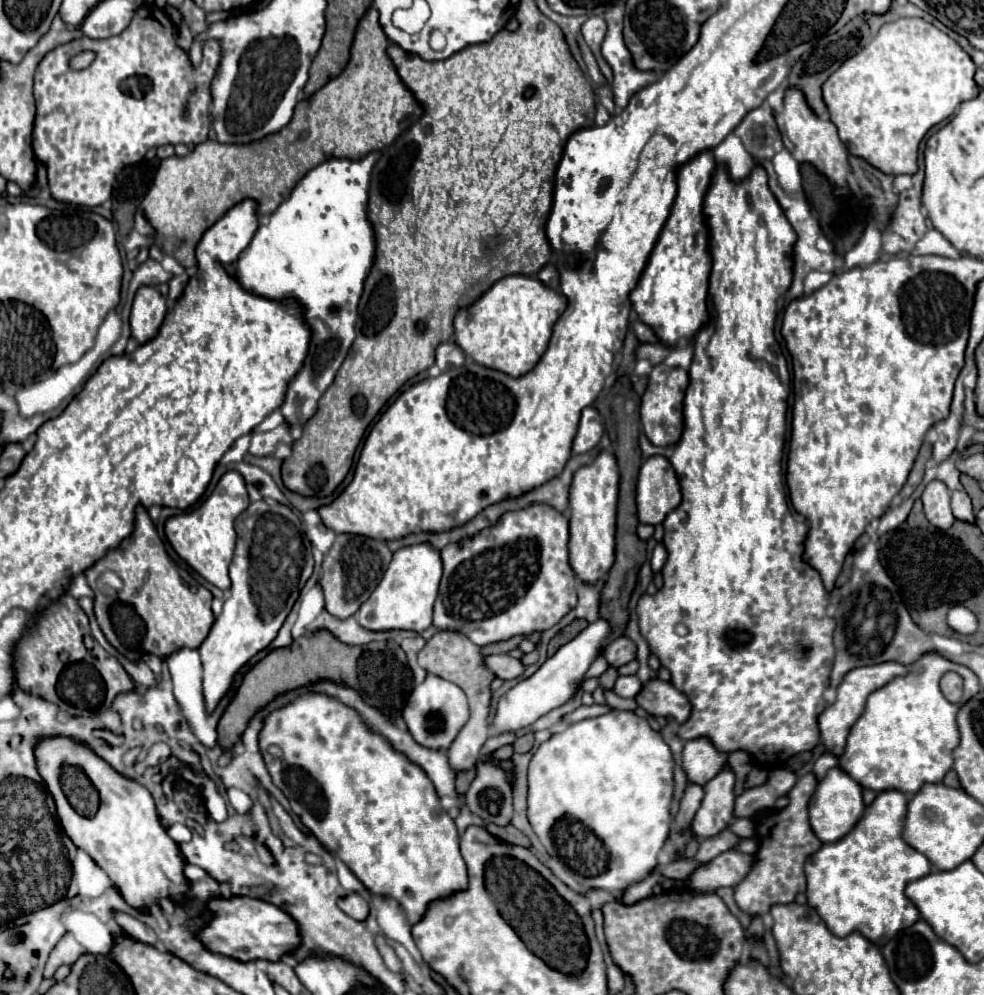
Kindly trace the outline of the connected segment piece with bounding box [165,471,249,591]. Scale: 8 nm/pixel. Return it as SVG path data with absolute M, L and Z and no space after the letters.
M227 471L213 493L193 511L175 515L165 523L165 537L175 549L175 553L187 561L189 567L193 567L203 579L207 579L211 585L219 587L221 591L227 591L231 587L229 581L229 563L233 559L235 549L235 529L233 523L239 513L243 513L249 507L249 495L245 489L245 479L239 471Z

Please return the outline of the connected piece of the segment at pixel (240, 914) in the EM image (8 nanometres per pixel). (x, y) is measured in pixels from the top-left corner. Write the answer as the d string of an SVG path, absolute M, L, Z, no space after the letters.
M231 897L213 899L209 909L215 913L213 921L199 933L199 939L211 951L233 957L237 961L279 961L283 955L291 953L301 945L301 933L291 921L291 917L273 903L251 899L251 897Z

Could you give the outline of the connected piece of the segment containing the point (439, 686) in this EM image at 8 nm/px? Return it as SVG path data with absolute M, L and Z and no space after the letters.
M427 675L427 679L413 689L407 707L403 709L403 719L417 743L429 749L447 749L469 719L467 697L455 683L437 675Z

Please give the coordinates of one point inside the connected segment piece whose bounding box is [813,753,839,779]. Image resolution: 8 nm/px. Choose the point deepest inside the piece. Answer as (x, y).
(826, 761)

